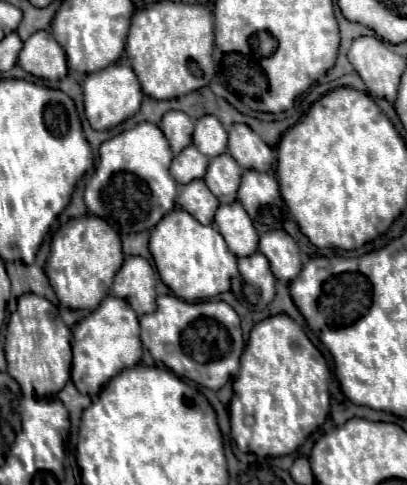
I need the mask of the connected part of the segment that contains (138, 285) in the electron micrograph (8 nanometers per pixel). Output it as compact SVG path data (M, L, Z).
M139 255L125 257L117 277L111 285L111 293L129 301L137 315L153 313L155 305L155 271L147 259Z

